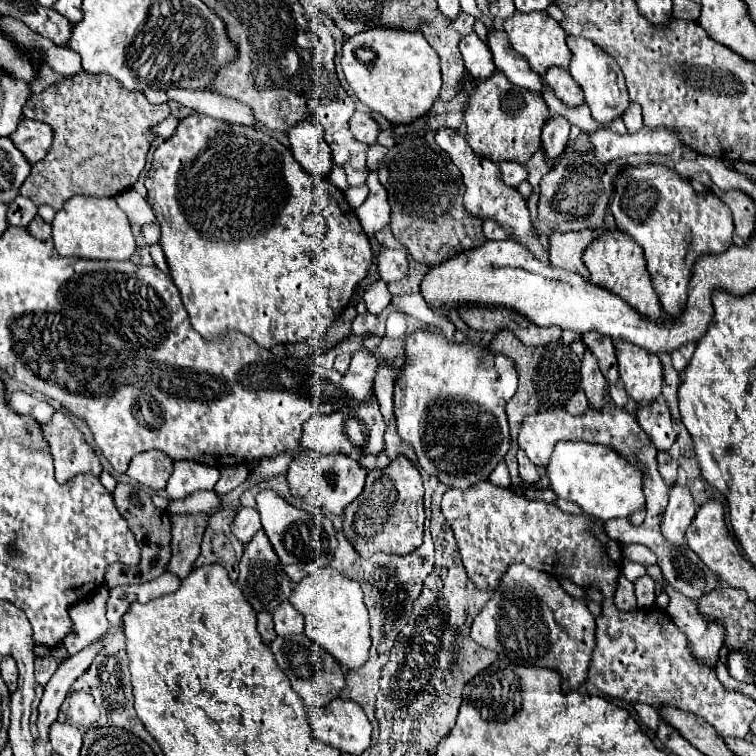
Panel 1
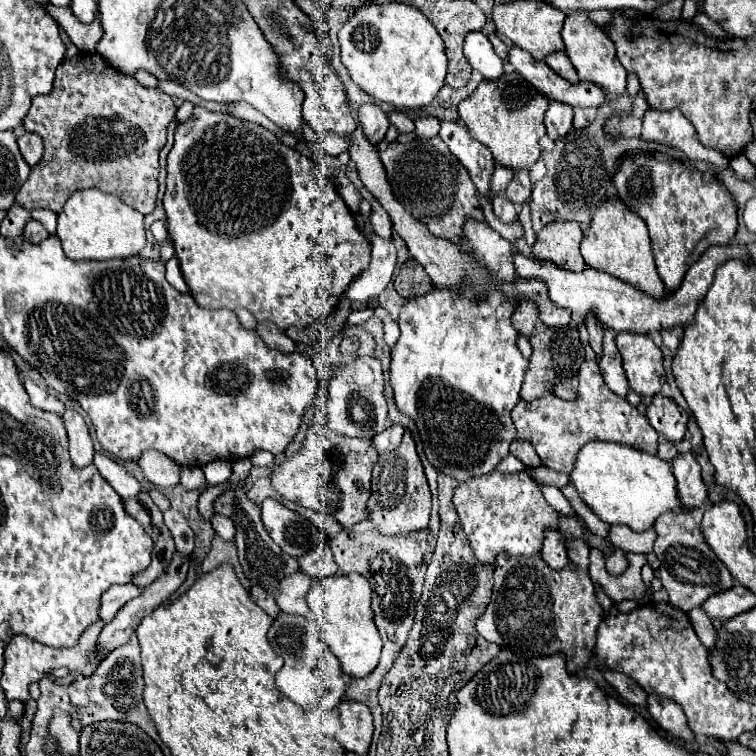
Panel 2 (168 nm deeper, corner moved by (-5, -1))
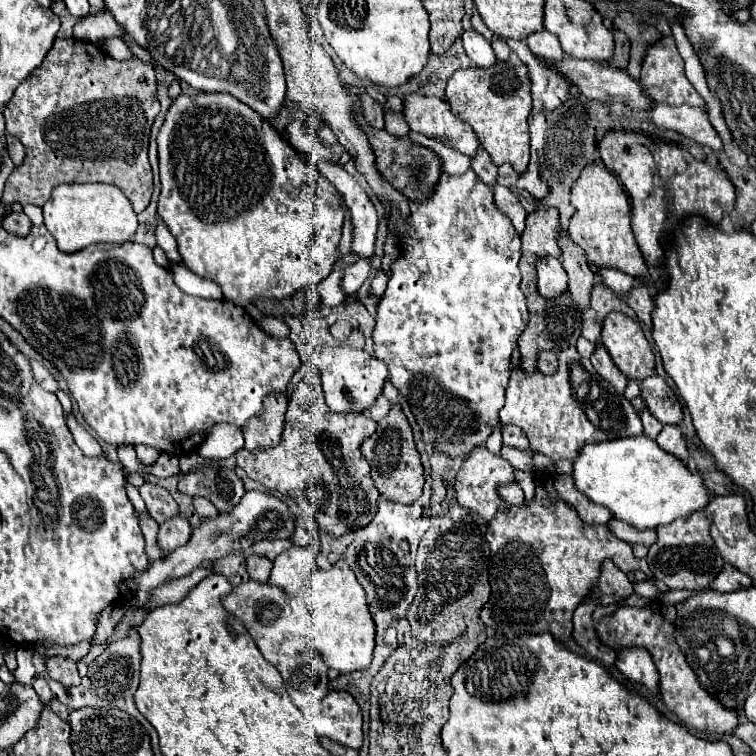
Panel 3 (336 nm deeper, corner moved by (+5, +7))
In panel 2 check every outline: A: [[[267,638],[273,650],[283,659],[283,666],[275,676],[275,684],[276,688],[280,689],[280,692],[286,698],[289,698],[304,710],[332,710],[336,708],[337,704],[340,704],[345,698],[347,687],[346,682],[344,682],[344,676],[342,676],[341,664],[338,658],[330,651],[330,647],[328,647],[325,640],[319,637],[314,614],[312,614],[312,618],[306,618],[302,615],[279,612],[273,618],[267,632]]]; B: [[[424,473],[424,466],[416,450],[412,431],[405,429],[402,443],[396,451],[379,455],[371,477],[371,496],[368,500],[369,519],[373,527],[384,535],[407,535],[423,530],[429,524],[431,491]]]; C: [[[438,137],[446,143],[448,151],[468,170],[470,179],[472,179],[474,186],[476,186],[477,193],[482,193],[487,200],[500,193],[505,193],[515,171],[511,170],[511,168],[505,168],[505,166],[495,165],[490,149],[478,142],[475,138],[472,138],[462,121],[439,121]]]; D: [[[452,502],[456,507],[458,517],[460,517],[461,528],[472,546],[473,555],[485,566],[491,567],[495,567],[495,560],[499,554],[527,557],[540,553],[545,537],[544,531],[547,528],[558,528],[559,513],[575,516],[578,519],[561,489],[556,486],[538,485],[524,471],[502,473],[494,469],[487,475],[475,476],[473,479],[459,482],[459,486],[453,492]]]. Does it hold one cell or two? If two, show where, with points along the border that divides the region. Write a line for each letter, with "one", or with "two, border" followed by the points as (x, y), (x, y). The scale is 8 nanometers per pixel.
A: one
B: one
C: two, border (495, 165), (488, 182), (488, 195), (490, 197)
D: two, border (540, 485), (539, 488), (543, 498), (558, 513)

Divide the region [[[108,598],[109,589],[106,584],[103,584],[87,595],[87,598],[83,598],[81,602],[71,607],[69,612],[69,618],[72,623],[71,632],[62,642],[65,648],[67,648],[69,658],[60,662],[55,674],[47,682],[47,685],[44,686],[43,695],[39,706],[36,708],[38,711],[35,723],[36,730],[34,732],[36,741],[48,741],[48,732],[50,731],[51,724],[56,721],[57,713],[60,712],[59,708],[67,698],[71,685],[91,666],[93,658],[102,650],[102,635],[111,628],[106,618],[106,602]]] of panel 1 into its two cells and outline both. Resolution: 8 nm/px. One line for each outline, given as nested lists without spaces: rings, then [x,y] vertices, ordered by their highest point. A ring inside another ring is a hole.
[[[106,584],[95,589],[87,598],[71,607],[69,618],[72,623],[70,634],[63,639],[68,655],[76,655],[90,643],[102,638],[111,626],[106,618],[106,602],[109,589]]]
[[[102,638],[89,644],[76,655],[69,656],[60,662],[53,677],[44,686],[44,692],[37,706],[36,730],[34,738],[36,741],[48,741],[48,732],[51,724],[56,721],[57,713],[60,712],[63,701],[67,698],[69,689],[74,681],[91,666],[93,658],[102,650]]]

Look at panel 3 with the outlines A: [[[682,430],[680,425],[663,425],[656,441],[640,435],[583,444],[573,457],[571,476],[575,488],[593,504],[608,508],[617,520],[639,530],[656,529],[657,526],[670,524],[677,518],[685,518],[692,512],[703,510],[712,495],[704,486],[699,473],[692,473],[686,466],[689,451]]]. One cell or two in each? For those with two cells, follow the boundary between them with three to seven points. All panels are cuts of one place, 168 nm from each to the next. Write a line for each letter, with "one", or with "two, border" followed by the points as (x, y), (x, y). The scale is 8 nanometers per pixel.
A: two, border (656, 441), (665, 451), (675, 455), (685, 464)

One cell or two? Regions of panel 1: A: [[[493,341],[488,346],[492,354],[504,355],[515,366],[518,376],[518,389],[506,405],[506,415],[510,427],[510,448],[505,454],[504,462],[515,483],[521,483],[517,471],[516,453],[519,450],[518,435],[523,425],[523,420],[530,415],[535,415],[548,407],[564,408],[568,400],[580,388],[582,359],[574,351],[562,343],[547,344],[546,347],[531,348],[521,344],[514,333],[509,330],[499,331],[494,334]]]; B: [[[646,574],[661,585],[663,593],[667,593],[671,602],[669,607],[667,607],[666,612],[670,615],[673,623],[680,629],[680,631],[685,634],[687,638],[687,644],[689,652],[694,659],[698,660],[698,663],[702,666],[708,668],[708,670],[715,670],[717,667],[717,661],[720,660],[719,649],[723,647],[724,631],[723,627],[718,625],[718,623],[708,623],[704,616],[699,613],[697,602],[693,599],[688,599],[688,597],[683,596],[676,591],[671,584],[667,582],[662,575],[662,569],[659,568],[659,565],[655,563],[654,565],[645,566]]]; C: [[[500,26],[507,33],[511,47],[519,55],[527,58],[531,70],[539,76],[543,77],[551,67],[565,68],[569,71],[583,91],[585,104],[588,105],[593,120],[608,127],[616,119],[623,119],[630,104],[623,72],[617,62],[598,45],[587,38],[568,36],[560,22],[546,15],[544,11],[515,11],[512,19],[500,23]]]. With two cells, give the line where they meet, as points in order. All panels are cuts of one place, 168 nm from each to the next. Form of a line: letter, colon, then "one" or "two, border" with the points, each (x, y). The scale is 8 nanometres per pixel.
A: one
B: one
C: two, border (567, 35), (566, 44), (571, 54), (568, 70)

